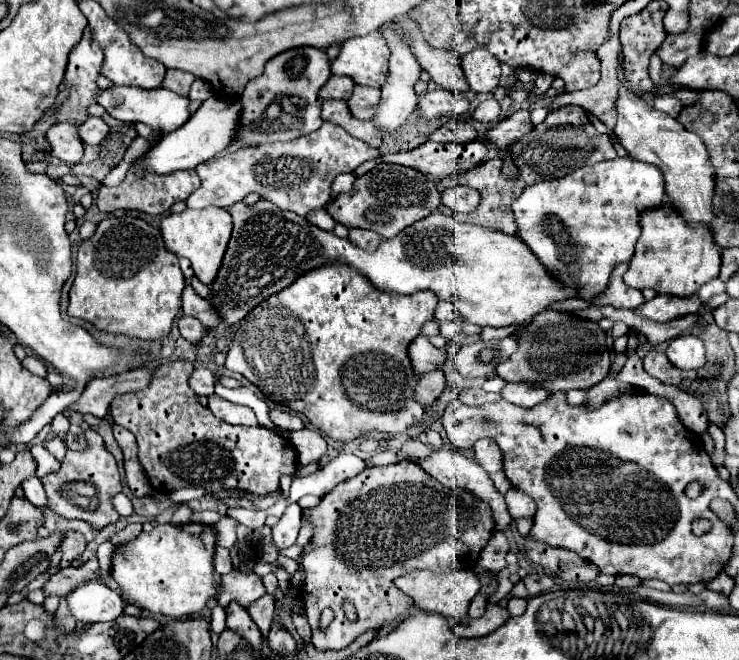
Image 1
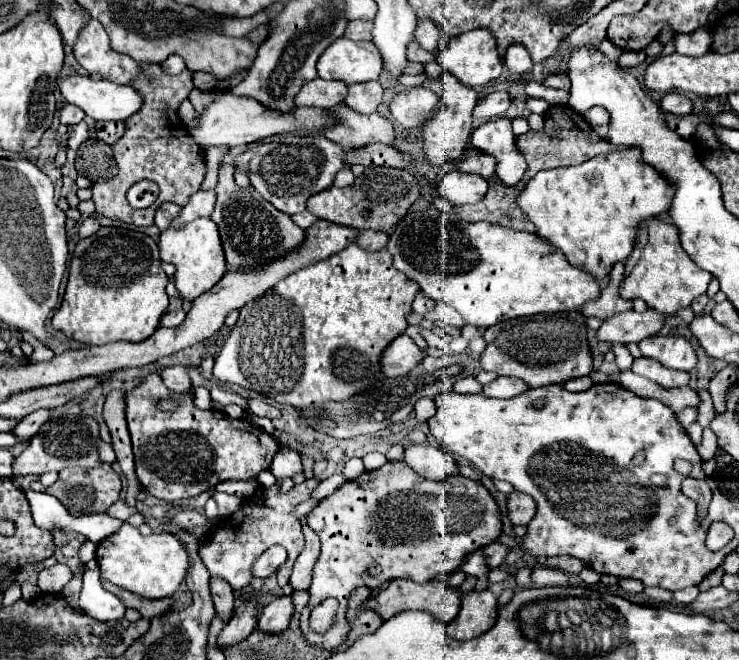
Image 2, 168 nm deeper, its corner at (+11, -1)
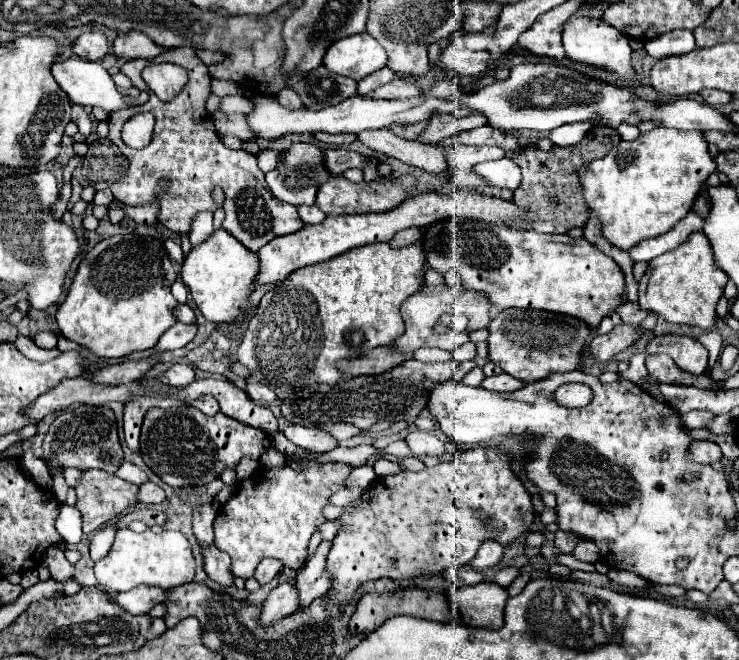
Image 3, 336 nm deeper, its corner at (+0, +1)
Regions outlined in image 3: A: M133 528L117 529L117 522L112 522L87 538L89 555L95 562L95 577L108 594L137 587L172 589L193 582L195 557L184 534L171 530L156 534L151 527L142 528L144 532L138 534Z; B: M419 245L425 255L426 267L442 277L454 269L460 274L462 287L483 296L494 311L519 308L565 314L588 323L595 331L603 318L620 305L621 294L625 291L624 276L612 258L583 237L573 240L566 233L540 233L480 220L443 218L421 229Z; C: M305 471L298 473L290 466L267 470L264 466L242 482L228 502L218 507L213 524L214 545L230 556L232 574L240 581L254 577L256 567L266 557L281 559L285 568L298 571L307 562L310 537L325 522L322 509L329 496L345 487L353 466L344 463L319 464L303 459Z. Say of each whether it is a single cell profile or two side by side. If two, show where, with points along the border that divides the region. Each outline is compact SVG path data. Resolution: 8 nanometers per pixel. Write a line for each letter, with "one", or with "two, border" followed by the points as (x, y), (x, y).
A: two, border (117, 529), (108, 551), (95, 562)
B: one
C: one

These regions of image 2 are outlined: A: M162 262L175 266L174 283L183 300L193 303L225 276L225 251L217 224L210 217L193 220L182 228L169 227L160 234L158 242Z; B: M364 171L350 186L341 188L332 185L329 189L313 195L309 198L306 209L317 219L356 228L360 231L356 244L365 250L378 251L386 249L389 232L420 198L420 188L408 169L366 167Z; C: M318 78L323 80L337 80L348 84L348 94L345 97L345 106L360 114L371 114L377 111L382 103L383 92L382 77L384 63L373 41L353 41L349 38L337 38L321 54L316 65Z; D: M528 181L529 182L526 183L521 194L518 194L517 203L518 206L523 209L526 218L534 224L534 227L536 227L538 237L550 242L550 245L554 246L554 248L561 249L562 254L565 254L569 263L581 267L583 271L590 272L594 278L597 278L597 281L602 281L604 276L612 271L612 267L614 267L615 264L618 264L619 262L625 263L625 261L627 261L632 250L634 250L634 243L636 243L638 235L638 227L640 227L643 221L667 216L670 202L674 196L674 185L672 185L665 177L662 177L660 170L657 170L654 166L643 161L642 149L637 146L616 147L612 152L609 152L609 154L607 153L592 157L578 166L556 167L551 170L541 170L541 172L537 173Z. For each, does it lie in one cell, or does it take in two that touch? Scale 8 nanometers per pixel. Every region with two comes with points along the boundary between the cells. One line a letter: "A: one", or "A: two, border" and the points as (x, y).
A: one
B: two, border (360, 231), (367, 228), (388, 232)
C: two, border (380, 81), (375, 79), (359, 81), (348, 85)
D: one

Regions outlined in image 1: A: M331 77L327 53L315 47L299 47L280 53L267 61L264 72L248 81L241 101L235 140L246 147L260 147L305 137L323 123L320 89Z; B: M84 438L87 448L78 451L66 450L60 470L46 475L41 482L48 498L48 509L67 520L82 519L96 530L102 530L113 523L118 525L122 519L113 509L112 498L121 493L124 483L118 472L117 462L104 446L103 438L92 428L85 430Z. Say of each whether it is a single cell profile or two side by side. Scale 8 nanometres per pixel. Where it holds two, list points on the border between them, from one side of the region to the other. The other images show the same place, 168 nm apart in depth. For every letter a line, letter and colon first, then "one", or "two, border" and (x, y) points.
A: one
B: one

